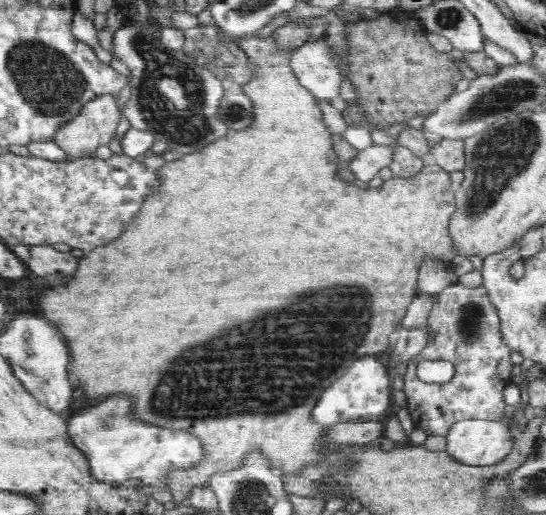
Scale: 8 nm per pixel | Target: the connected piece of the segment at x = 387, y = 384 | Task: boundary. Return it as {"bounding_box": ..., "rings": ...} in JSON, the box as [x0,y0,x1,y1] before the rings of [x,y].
{"bounding_box":[312,356,392,427],"rings":[[[364,356],[358,362],[352,362],[348,374],[334,382],[316,402],[316,406],[312,408],[312,418],[316,423],[329,427],[351,420],[378,420],[390,406],[392,377],[391,371],[374,356]]]}

